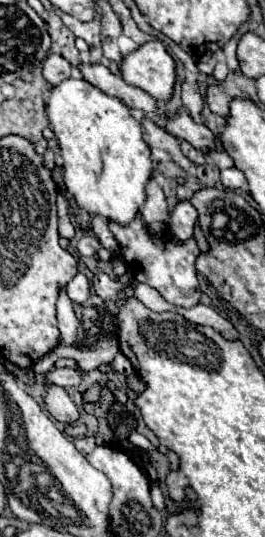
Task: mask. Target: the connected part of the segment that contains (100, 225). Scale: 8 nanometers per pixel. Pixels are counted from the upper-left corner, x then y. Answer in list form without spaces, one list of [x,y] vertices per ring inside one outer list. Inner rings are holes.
[[[93,217],[93,219],[91,219],[91,229],[95,231],[97,239],[101,241],[101,245],[103,245],[105,249],[109,249],[109,251],[119,251],[119,243],[115,241],[115,237],[113,237],[113,233],[109,231],[107,223],[109,223],[109,221],[103,219],[103,217]]]

